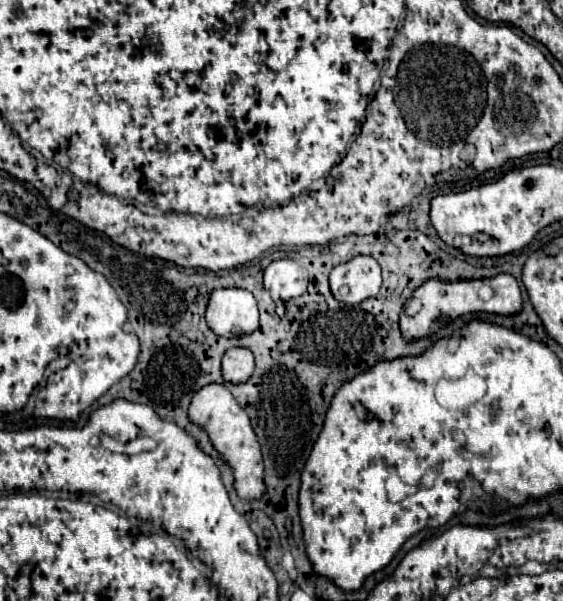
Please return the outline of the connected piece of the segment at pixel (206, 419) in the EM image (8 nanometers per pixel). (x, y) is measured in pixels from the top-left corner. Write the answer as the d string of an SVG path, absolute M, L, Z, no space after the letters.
M210 383L204 385L192 399L190 409L188 409L190 421L202 425L214 447L222 453L222 457L228 461L228 465L234 469L234 479L236 479L236 491L240 499L244 501L256 501L264 495L264 461L260 453L260 443L256 441L256 433L252 429L248 413L240 409L238 401L232 397L232 393L226 389L226 385L220 383Z

